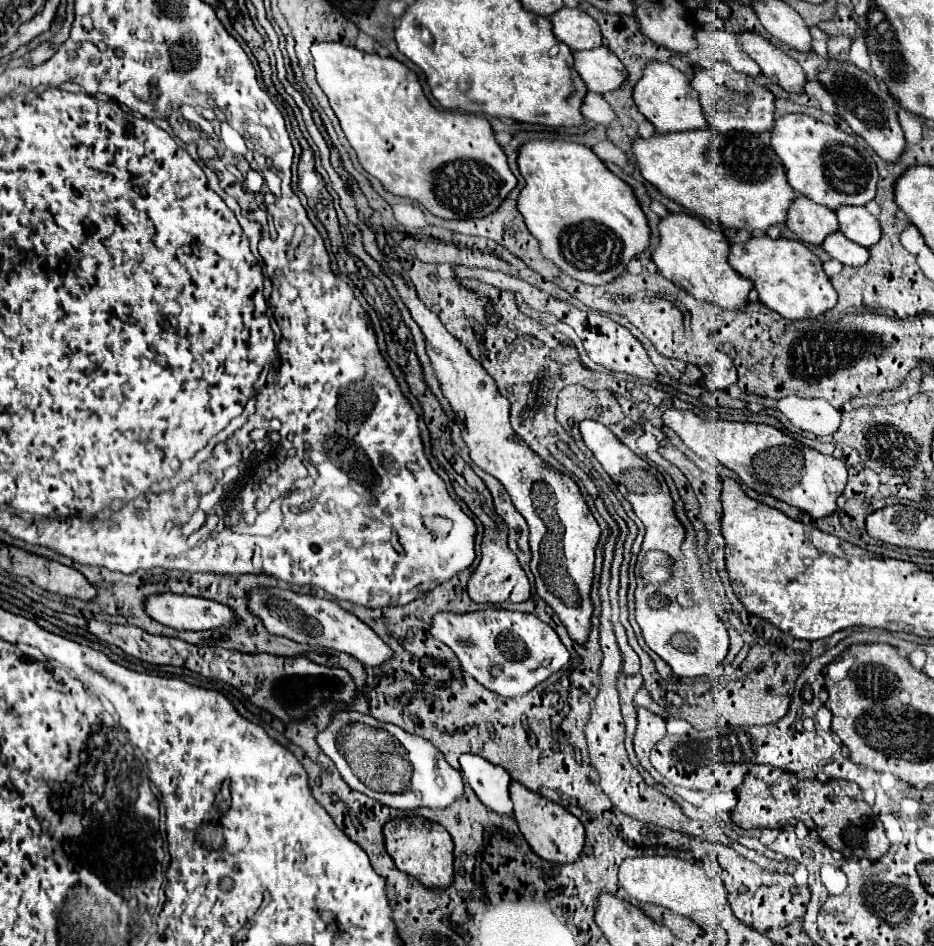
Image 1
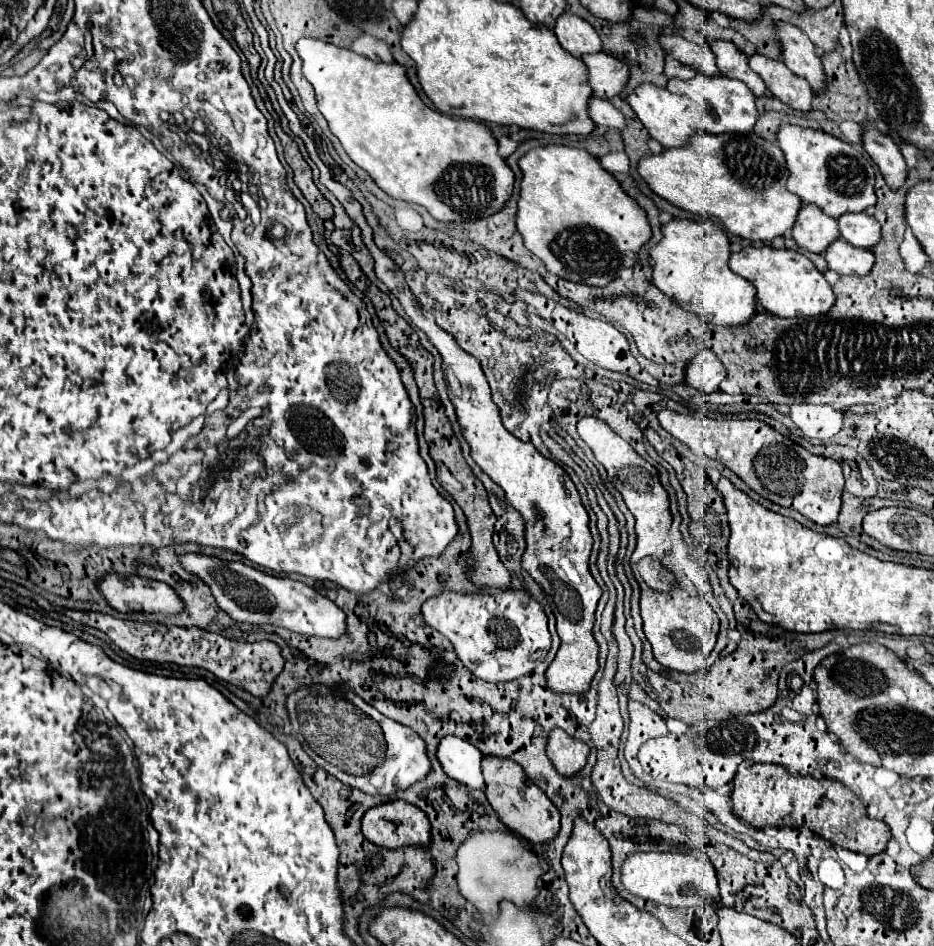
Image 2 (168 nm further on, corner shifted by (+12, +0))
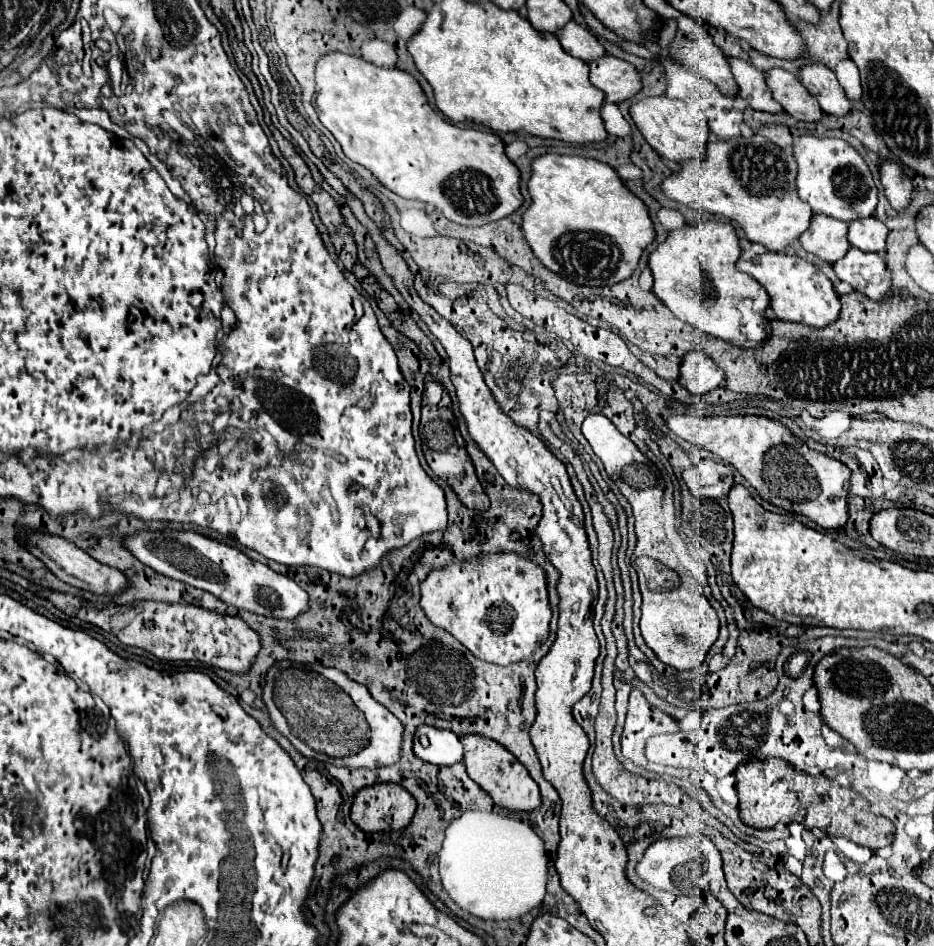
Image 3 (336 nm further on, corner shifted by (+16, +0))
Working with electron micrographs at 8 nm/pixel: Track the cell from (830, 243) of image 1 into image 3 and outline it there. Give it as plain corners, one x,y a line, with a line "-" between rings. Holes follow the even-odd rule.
850,248
846,256
836,260
832,266
840,280
848,282
854,290
866,294
872,300
882,300
890,292
886,262
878,252

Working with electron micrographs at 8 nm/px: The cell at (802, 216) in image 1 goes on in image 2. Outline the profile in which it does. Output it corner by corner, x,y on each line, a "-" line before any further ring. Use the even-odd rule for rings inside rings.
804,206
796,218
796,226
792,228
792,238
796,244
808,252
822,254
826,248
840,238
838,222
826,216
818,206

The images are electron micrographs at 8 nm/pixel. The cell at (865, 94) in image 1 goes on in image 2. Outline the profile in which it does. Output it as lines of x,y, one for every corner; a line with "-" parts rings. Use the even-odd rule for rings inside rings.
876,124
862,126
862,132
864,132
864,150
880,168
886,184
892,190
898,190
908,178
908,168
906,168
900,148
892,142
890,136
880,134

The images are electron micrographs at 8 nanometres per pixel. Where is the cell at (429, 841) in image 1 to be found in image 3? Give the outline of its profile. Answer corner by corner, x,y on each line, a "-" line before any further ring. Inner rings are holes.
398,784
362,788
352,804
352,822
366,834
404,830
416,814
416,800

